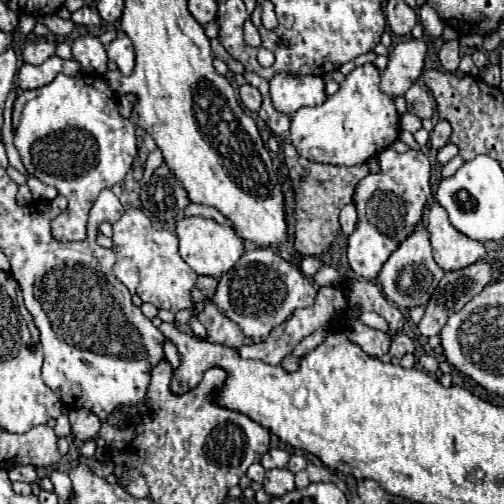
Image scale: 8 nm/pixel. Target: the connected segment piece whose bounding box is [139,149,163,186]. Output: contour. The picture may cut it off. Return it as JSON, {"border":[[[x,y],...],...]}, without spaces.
{"border":[[[156,149],[155,151],[149,154],[145,164],[145,169],[143,171],[143,177],[139,181],[141,186],[149,182],[149,177],[153,175],[154,170],[157,169],[162,163],[163,156],[159,149]]]}

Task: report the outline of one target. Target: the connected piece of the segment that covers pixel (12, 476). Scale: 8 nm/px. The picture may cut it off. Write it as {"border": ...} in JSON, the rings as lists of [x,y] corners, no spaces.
{"border":[[[19,465],[8,470],[8,476],[11,482],[19,481],[31,484],[37,480],[37,471],[31,465]]]}

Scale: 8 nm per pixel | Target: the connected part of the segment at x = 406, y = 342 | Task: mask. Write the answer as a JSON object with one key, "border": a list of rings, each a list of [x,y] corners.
{"border":[[[393,334],[393,344],[391,344],[391,356],[395,358],[403,358],[407,352],[413,352],[413,340],[405,334]]]}

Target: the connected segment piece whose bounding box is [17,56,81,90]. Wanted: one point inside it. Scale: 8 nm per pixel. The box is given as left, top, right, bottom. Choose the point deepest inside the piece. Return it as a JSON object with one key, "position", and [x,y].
{"position":[30,76]}

